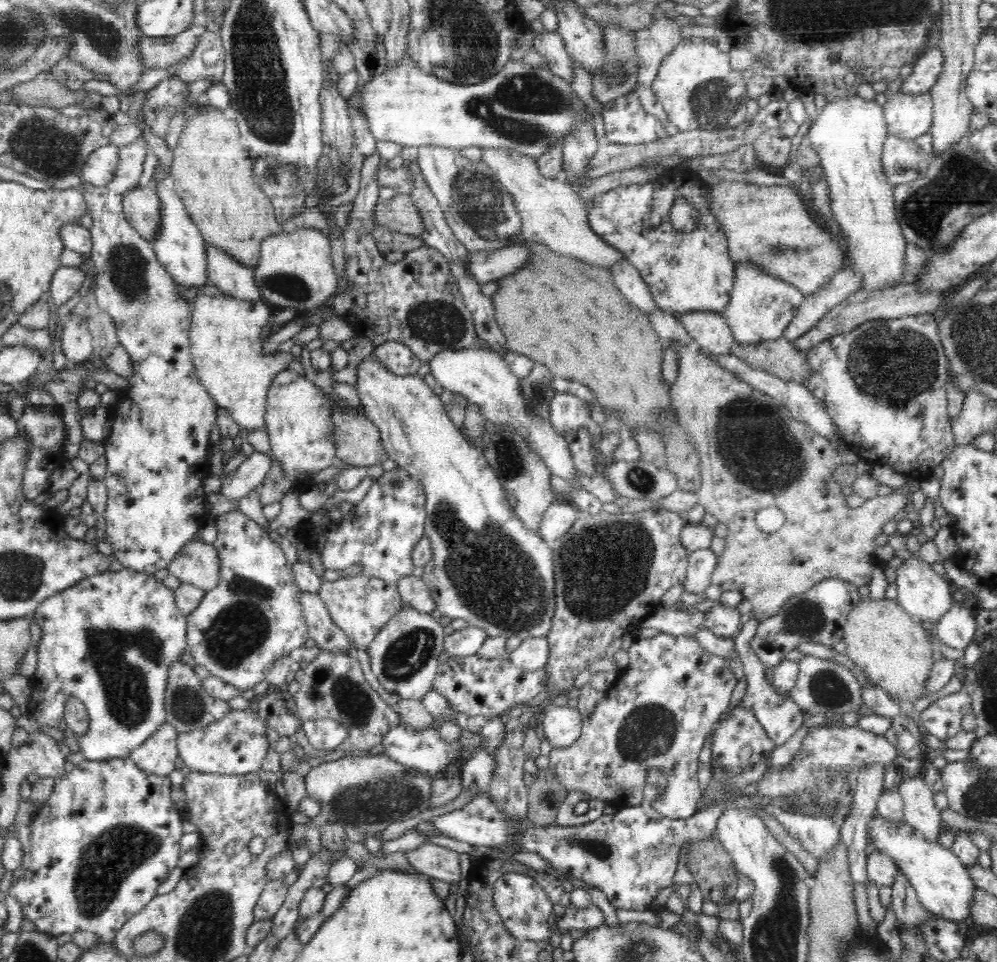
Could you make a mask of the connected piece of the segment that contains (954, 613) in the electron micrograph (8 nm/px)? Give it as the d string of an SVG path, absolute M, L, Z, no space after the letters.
M954 604L935 626L935 633L941 642L952 648L968 651L976 632L976 611L973 608L963 608L961 604Z

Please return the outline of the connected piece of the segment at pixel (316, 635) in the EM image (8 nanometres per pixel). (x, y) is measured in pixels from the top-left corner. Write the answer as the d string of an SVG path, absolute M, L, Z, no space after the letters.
M300 592L309 638L321 650L355 656L355 648L346 633L332 620L318 592Z

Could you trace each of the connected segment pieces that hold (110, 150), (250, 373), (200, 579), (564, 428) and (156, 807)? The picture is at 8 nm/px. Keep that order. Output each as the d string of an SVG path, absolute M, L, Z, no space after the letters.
M112 143L94 150L84 168L82 168L82 179L94 186L106 186L114 180L118 168L118 147Z
M206 293L193 302L189 349L197 377L218 408L225 408L239 426L248 430L265 426L268 388L274 376L290 364L290 353L266 353L262 349L260 336L272 314L270 303L262 299L240 300Z
M198 538L186 542L167 568L180 582L193 584L208 593L220 582L220 557L212 543Z
M558 392L549 404L549 421L560 435L578 428L587 428L594 441L600 441L600 426L589 415L589 405L585 400L570 394Z
M130 757L110 758L100 761L80 762L70 772L65 772L55 779L52 794L46 802L37 809L37 814L32 818L32 832L30 832L30 866L25 870L24 876L19 881L14 881L7 888L7 894L14 896L21 902L21 911L24 917L34 922L34 926L40 932L46 932L50 936L58 938L59 935L72 932L94 932L106 945L115 945L116 934L124 926L124 923L139 913L154 896L158 895L158 886L166 882L170 876L170 870L178 867L180 856L180 838L184 834L182 829L183 811L179 810L170 799L171 782L169 777L146 773L138 768Z

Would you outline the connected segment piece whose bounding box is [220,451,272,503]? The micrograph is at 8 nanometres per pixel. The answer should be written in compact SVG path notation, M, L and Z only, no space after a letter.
M254 451L233 473L222 480L220 493L231 502L239 502L264 483L272 468L272 458L263 452Z

